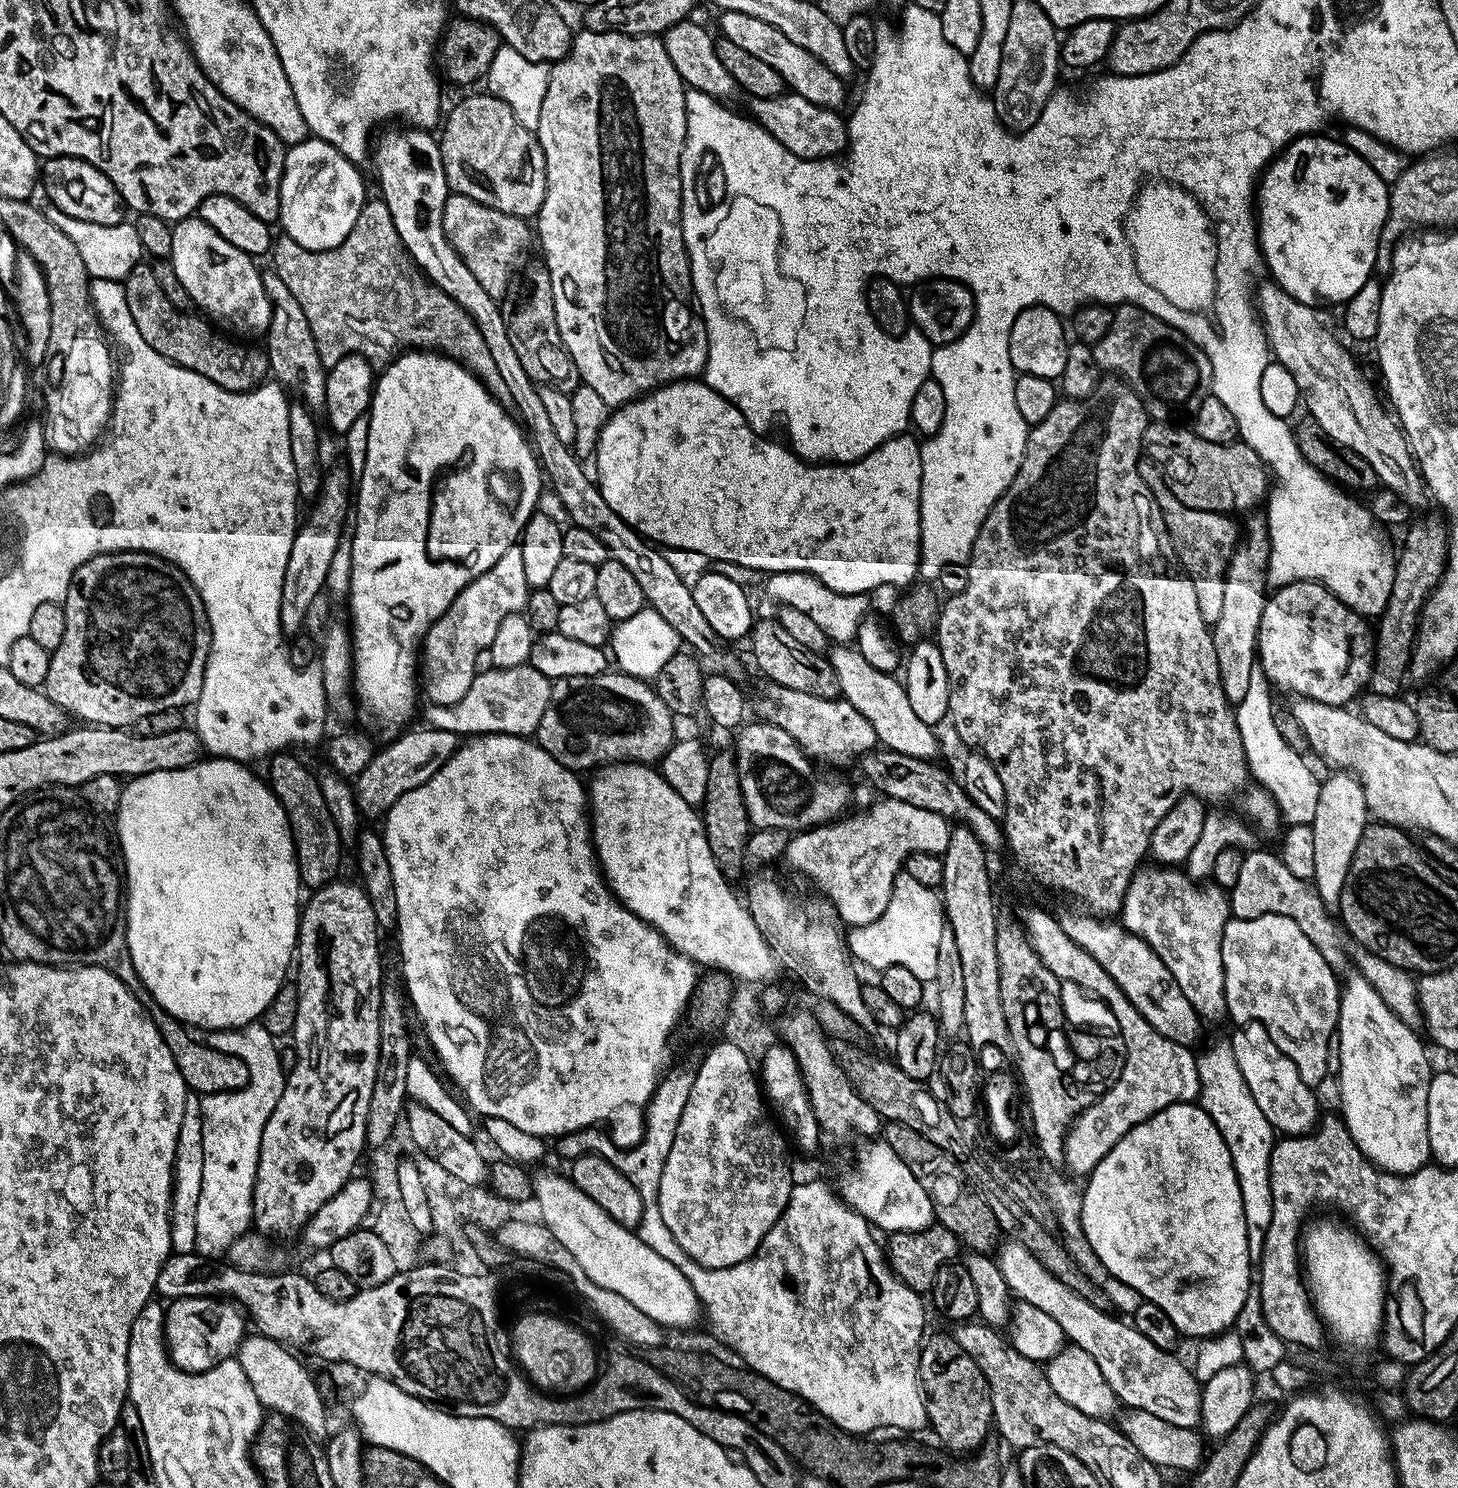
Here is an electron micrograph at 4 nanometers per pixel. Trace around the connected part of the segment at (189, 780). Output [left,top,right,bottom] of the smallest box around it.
[114,758,302,1032]

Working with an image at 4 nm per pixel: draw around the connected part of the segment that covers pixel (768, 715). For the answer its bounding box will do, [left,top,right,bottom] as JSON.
[760,687,878,764]

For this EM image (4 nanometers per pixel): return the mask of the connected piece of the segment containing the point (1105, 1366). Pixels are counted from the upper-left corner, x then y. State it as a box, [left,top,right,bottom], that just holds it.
[994,1239,1202,1428]

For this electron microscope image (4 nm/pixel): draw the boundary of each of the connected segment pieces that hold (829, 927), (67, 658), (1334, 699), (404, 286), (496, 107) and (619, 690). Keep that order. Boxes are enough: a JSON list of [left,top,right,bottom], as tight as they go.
[[746,878,875,1028],[42,552,212,729],[1256,580,1374,706],[270,199,511,405],[439,94,546,218],[534,670,678,770]]

